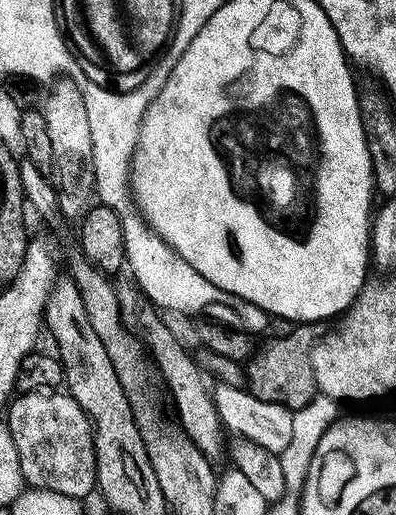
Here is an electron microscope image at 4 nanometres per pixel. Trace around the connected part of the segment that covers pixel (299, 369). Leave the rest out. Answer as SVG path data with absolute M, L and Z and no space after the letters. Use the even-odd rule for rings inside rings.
M300 322L289 327L285 336L272 340L264 349L257 351L247 361L249 378L248 391L254 398L271 404L281 404L286 409L295 410L306 406L318 394L314 366L312 365L312 347L318 339L317 325L312 322Z

